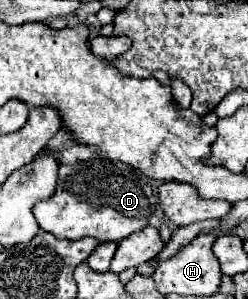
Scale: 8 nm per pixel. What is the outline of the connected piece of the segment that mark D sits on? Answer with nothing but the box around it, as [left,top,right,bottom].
[32,158,158,242]

